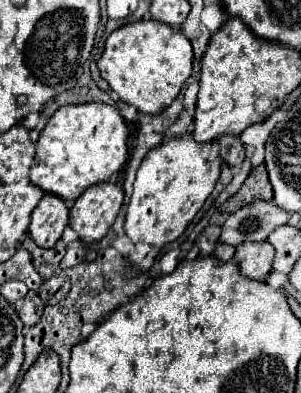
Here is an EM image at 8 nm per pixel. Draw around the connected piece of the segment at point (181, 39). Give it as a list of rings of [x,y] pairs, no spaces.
[[[141,19],[139,23],[129,23],[115,29],[107,37],[105,51],[97,61],[101,77],[119,95],[119,99],[147,115],[157,115],[175,101],[183,83],[191,75],[191,63],[193,47],[181,29],[157,23],[153,19]]]

